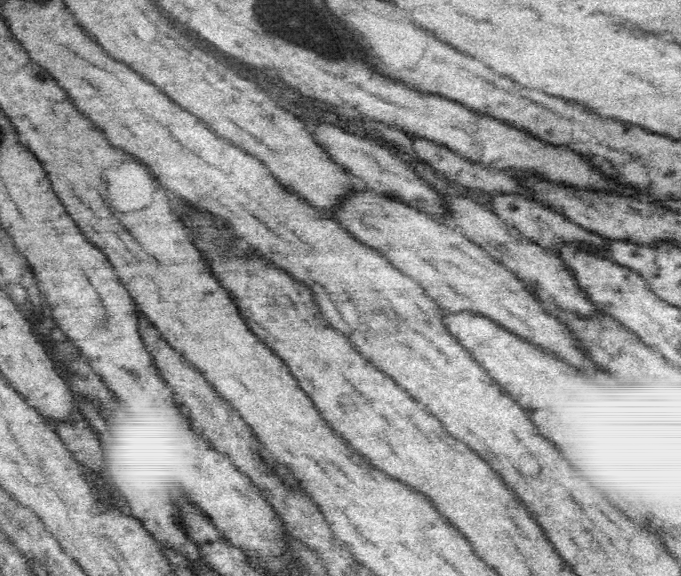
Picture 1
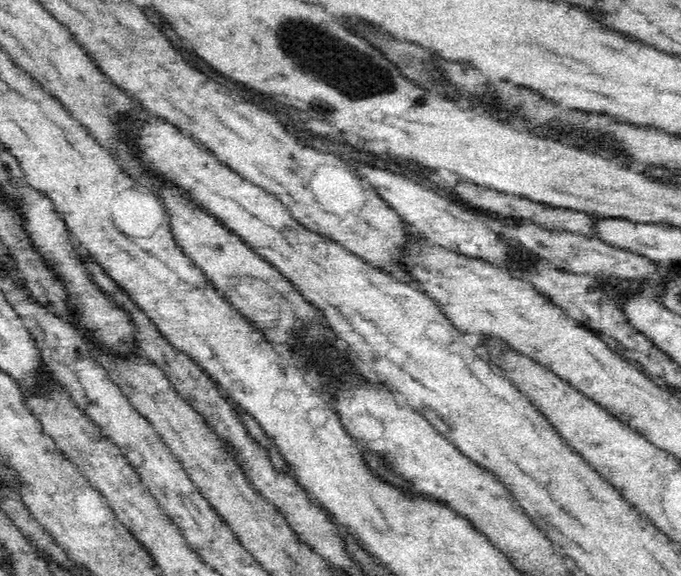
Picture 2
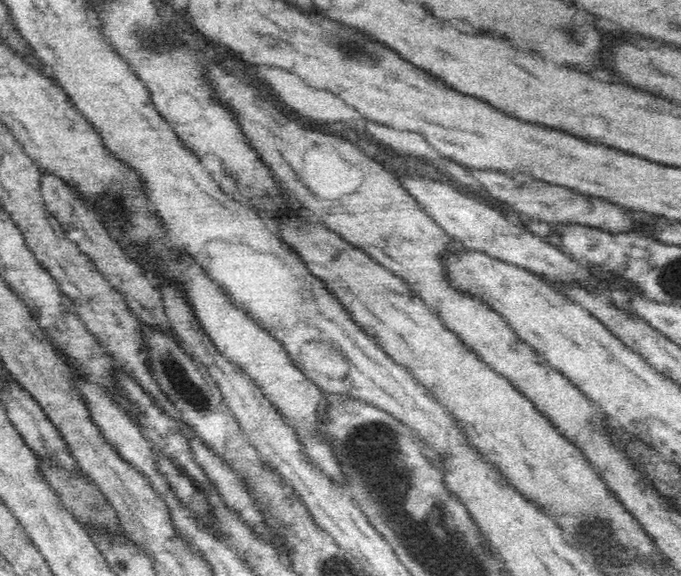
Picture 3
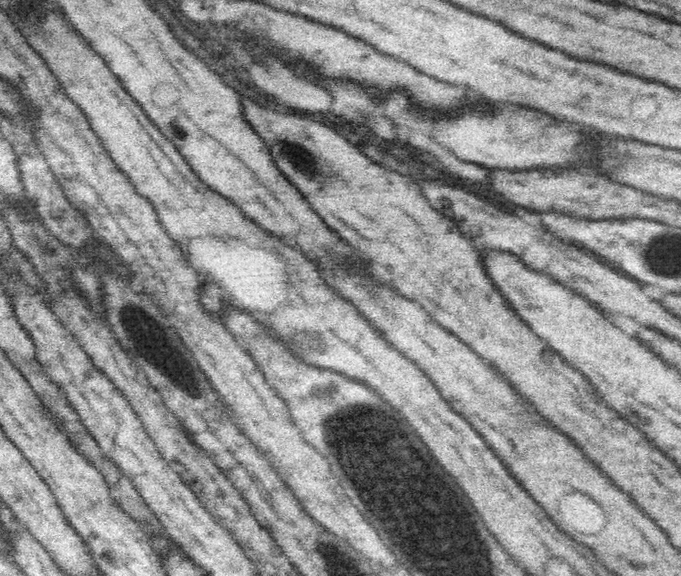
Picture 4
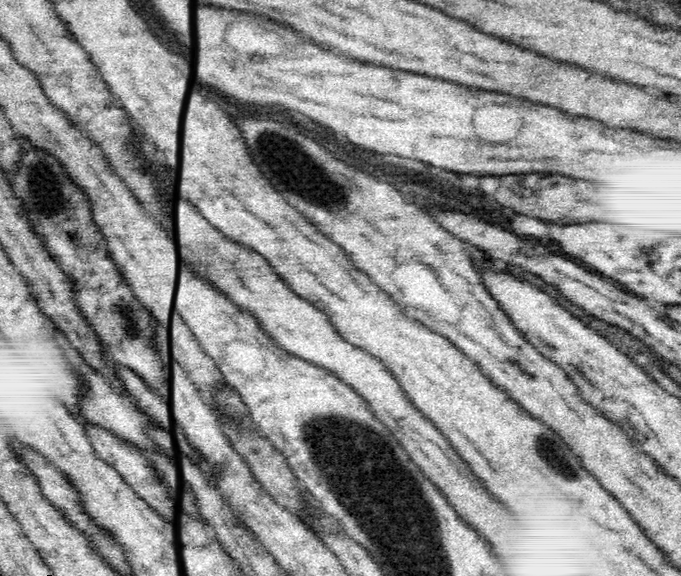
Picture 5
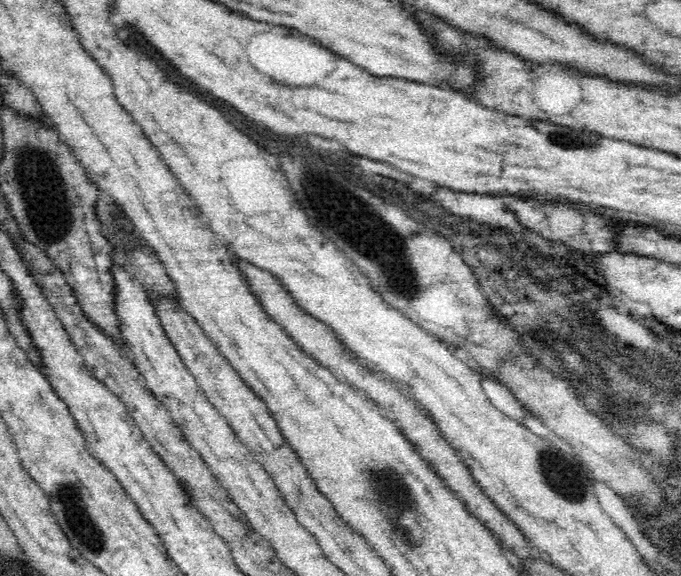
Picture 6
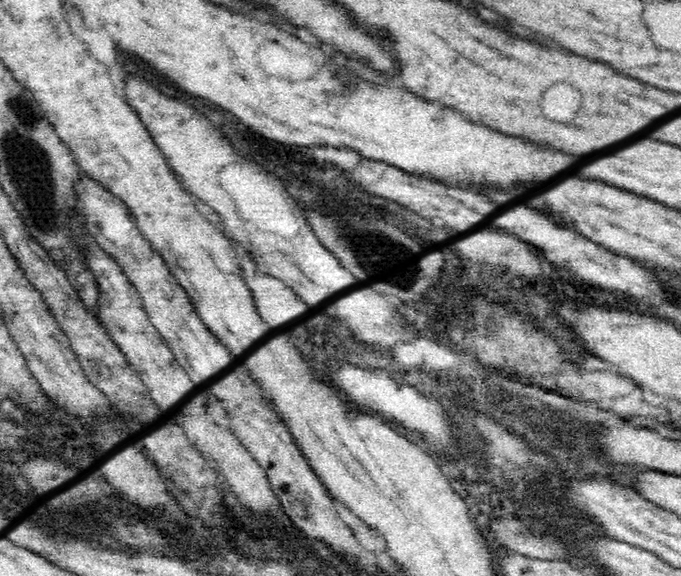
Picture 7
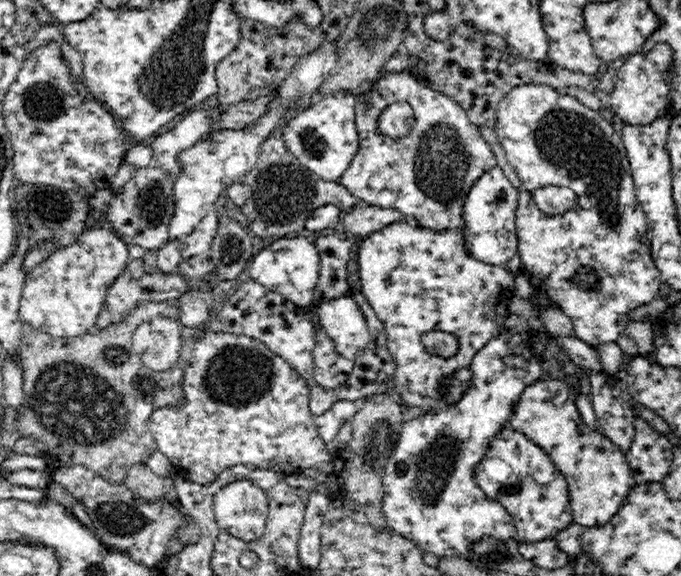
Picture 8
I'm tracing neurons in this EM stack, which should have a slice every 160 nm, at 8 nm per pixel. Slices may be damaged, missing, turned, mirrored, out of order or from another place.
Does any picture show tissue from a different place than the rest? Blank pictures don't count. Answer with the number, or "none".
8

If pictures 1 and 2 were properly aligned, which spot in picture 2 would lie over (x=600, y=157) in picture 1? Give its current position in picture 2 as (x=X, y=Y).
(x=617, y=172)

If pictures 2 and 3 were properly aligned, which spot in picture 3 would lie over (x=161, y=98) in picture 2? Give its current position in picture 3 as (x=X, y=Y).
(x=162, y=70)

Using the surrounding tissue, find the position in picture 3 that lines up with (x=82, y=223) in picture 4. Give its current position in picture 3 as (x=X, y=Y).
(x=93, y=233)

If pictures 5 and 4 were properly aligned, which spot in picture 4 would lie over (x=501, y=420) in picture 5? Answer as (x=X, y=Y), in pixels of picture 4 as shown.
(x=526, y=422)

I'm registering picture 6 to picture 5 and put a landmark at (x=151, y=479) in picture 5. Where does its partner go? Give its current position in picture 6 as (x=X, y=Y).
(x=149, y=495)

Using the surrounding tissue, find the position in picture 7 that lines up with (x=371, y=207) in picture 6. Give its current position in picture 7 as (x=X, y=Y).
(x=378, y=218)

